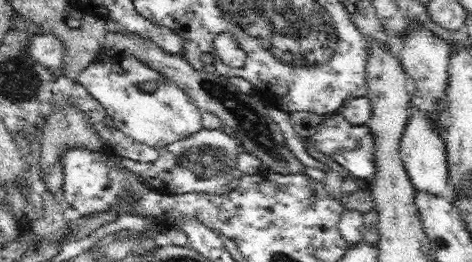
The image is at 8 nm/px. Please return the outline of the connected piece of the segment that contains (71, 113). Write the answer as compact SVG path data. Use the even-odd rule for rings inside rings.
M68 103L54 111L41 130L40 177L46 176L49 168L55 164L63 152L69 148L87 148L91 151L102 150L104 141L90 125L90 119Z

